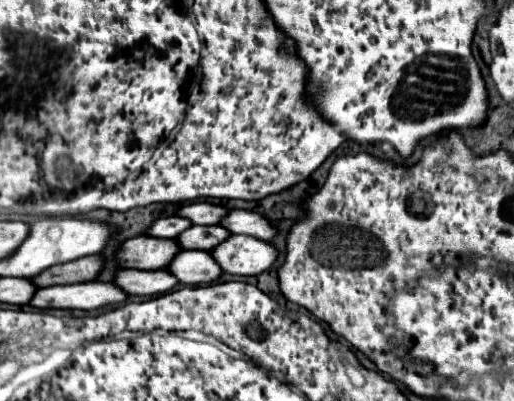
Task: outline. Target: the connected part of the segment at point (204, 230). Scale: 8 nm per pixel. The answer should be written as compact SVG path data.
M191 226L177 236L177 244L181 250L211 250L227 236L231 234L221 226Z

